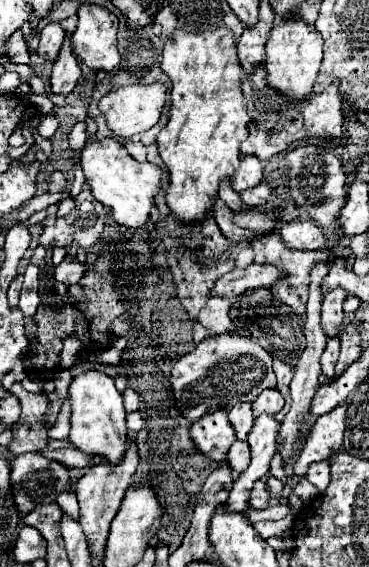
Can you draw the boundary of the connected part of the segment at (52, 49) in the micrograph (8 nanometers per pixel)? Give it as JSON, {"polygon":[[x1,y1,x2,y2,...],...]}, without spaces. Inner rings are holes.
{"polygon":[[50,22,40,32,40,48,38,48,38,54,44,60,56,60,60,48,62,48,64,38,66,38,66,32,62,30,62,26,56,24,56,22]]}

